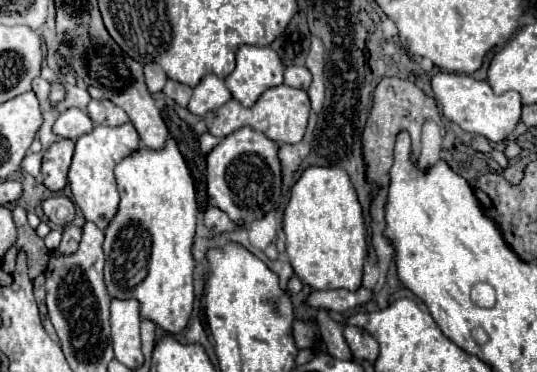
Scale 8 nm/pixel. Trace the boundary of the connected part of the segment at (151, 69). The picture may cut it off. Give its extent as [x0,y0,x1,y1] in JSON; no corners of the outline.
[145,62,167,92]

